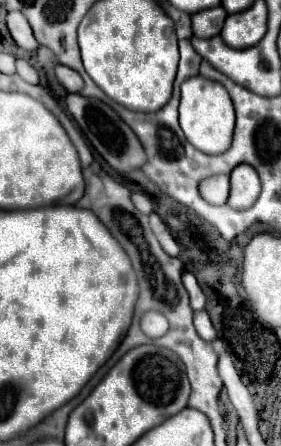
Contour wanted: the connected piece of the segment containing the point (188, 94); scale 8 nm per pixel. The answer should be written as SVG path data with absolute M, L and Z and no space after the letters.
M202 76L184 80L180 100L180 128L188 142L204 154L222 154L230 148L234 134L234 106L222 84Z

